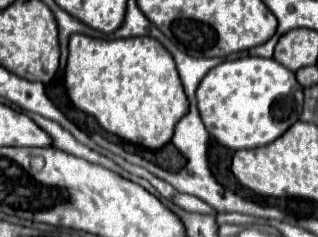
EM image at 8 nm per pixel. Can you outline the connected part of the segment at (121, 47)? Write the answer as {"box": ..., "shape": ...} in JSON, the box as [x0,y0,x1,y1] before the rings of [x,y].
{"box":[64,34,188,148],"shape":[[[72,34],[64,84],[74,106],[94,116],[106,132],[112,132],[128,142],[144,144],[146,148],[162,148],[168,144],[168,140],[172,140],[172,128],[176,128],[178,120],[188,114],[188,98],[184,96],[174,58],[156,38],[150,36],[100,40],[86,34]]]}

